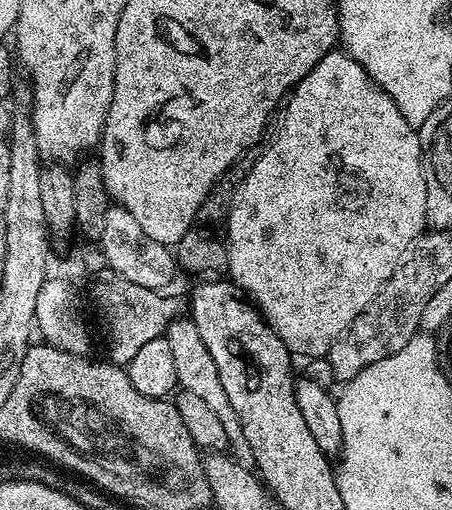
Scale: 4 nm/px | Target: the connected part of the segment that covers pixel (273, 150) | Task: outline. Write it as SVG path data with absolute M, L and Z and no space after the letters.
M338 48L323 56L320 64L316 64L316 68L308 72L308 76L296 83L285 99L281 114L282 123L279 124L270 147L255 160L251 170L245 171L234 192L230 217L224 223L224 241L230 251L228 274L234 285L242 289L243 295L248 296L249 301L258 307L258 313L274 329L276 336L284 340L291 355L303 354L306 360L326 358L334 341L350 327L356 316L360 316L360 312L364 312L364 308L368 308L382 285L394 275L418 235L427 229L426 172L422 168L422 145L417 129L410 126L404 116L400 116L400 108L392 104L390 97L368 76L368 72L364 72L360 64L356 64L356 60L352 60L350 54Z

